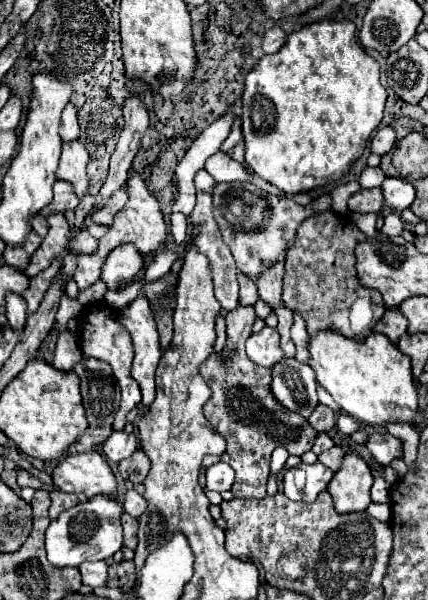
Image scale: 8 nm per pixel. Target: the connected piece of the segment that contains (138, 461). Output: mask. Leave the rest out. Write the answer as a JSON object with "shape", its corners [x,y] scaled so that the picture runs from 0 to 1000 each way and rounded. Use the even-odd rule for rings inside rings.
{"shape":[[[320,747],[311,760],[278,770],[278,790],[287,800],[306,800],[311,807],[339,800],[339,793],[348,790],[348,763],[329,753],[329,747]]]}

